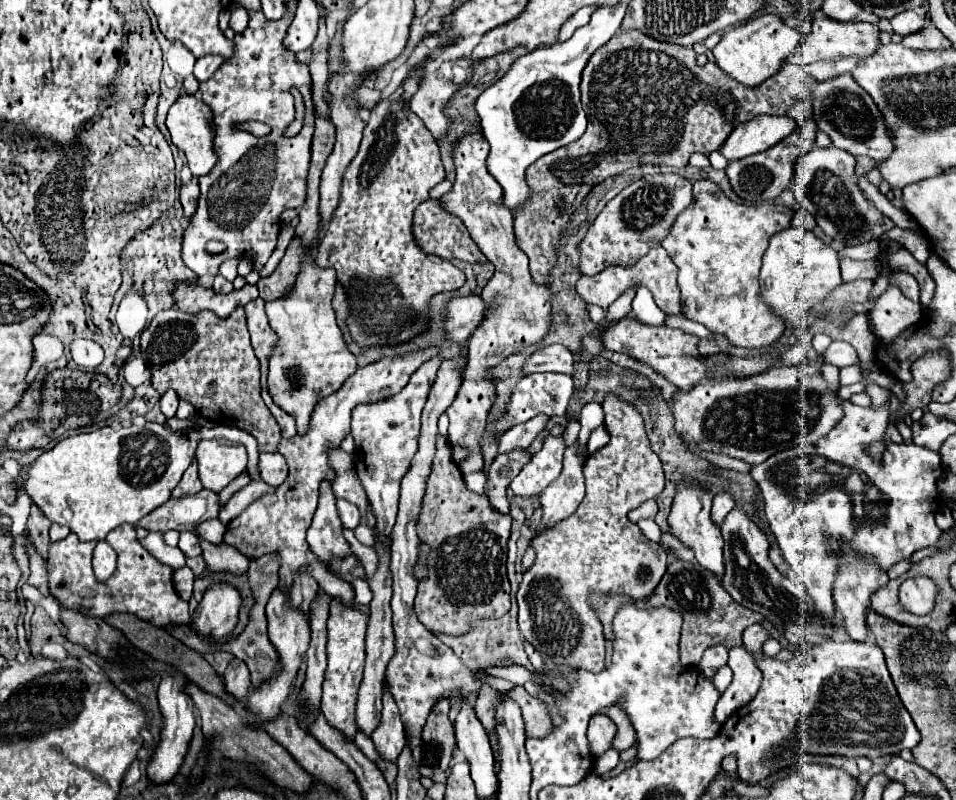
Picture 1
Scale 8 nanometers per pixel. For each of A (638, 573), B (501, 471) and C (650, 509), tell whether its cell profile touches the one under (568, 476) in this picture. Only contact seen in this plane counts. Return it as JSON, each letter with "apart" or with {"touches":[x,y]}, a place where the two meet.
{"A":{"touches":[580,501]},"B":"apart","C":"apart"}

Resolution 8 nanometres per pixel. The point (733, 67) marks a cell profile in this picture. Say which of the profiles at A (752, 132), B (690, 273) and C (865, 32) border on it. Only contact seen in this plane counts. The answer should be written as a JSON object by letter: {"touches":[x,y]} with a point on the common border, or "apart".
{"A":"apart","B":"apart","C":{"touches":[794,50]}}

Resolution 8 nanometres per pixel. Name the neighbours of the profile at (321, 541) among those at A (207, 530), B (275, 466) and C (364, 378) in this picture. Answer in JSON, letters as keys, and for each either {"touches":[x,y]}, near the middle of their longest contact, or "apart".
{"A":"apart","B":"apart","C":{"touches":[314,513]}}

